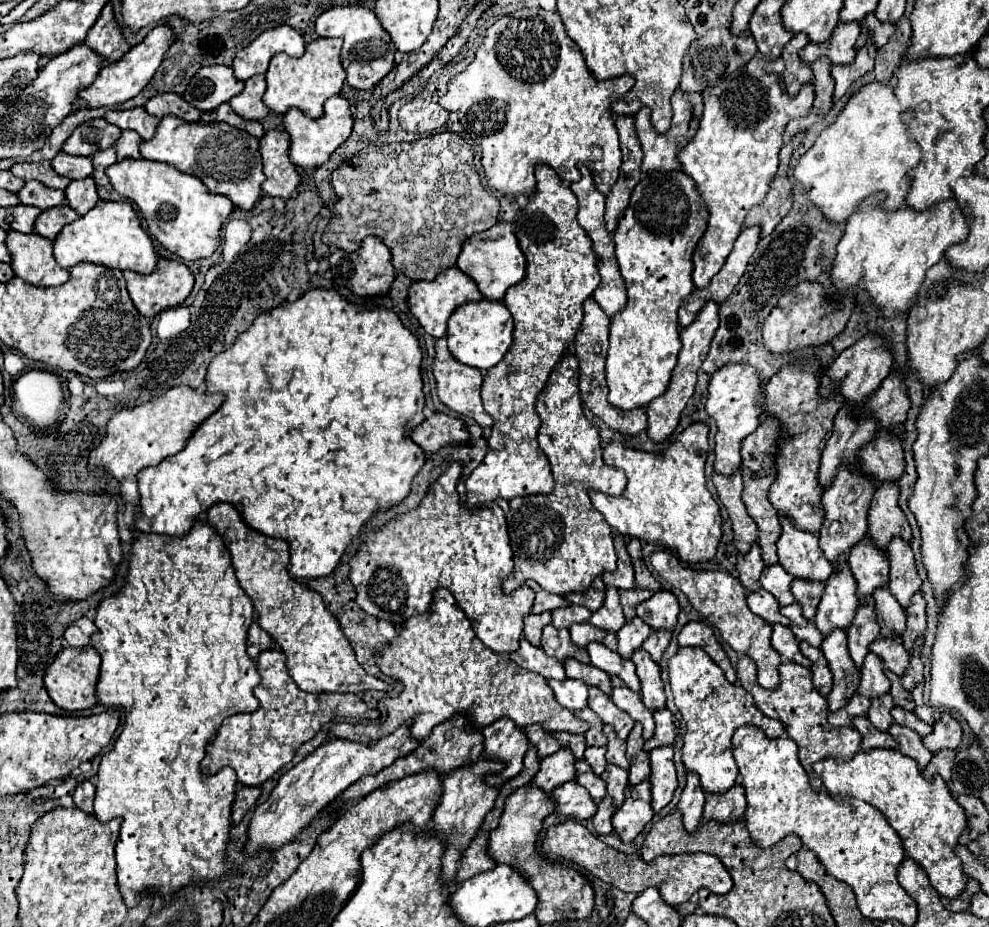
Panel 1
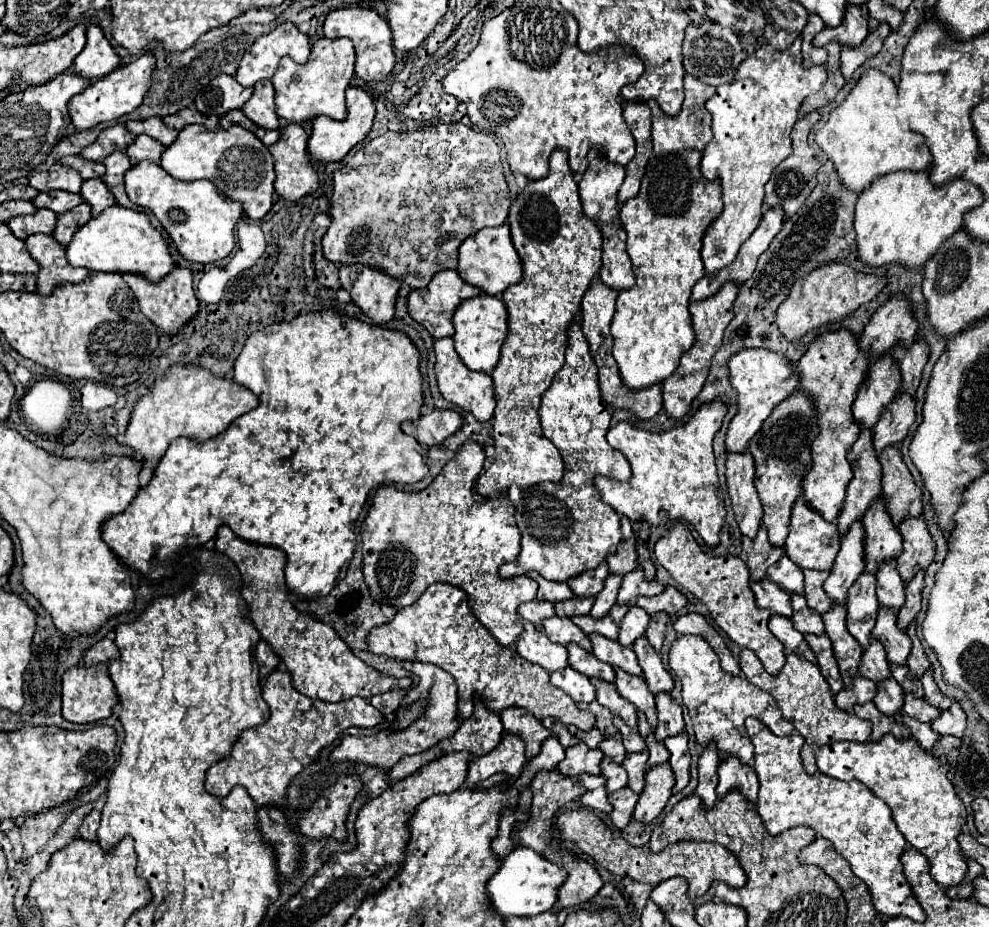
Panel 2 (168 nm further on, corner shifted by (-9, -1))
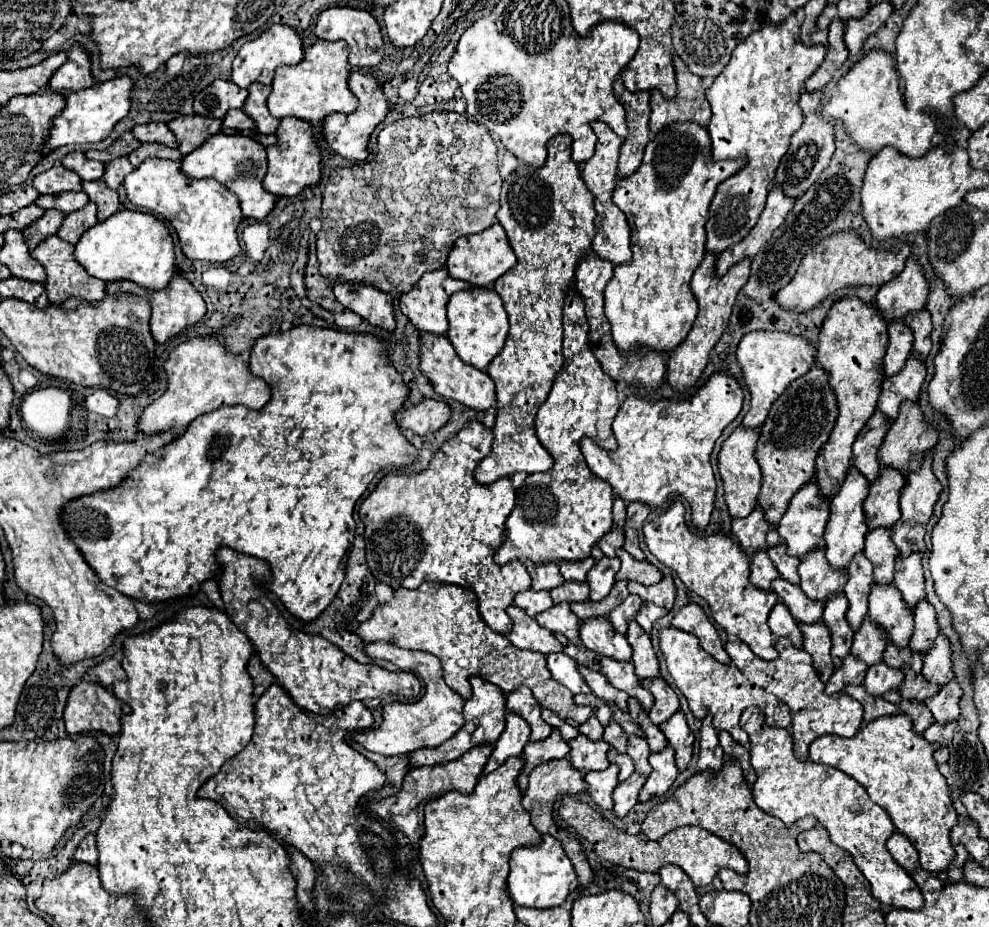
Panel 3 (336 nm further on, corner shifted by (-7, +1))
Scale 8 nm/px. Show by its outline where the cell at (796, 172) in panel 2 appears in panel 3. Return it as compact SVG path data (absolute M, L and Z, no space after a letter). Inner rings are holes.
M803 93L799 99L799 107L803 109L805 121L801 125L801 129L797 133L793 133L791 137L791 145L789 151L785 153L785 157L781 159L777 171L775 171L775 185L779 189L783 189L783 193L791 199L799 199L823 173L823 169L829 165L831 155L835 153L835 143L833 143L833 125L825 123L819 119L817 109L821 105L821 93Z

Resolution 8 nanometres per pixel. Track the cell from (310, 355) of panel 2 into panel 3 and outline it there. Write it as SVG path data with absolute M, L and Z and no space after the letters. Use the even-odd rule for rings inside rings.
M297 325L297 327L291 327L289 331L267 333L259 337L249 355L249 371L251 375L265 379L265 383L271 387L271 401L263 409L251 411L242 405L228 406L219 408L209 415L197 417L195 421L189 423L189 427L185 429L181 437L165 445L161 451L147 455L145 461L139 465L139 469L133 471L125 479L121 489L117 487L117 489L89 495L89 497L85 495L69 503L63 513L63 525L69 537L75 541L75 545L83 553L85 561L89 561L93 571L99 575L99 579L127 597L141 599L141 601L167 601L181 595L195 595L203 581L217 575L219 565L215 561L215 551L217 547L227 545L239 553L265 559L273 571L273 581L267 585L267 589L273 591L283 601L287 611L291 611L295 617L303 621L313 621L333 601L339 585L343 583L345 565L341 565L341 561L353 543L353 535L355 535L353 509L355 509L357 499L365 493L365 489L369 487L369 483L375 479L375 475L381 469L385 467L399 469L417 461L417 449L407 441L407 437L401 433L395 421L397 411L401 411L407 401L409 387L399 375L399 371L393 367L393 361L387 351L387 343L381 337L371 335L371 333L347 333L339 329L323 329L323 327L313 327L313 325Z

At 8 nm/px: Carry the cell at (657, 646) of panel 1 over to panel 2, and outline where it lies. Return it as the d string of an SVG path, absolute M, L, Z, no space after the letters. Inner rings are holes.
M655 613L655 615L651 615L651 621L649 621L649 627L647 627L645 635L647 635L647 639L649 639L649 643L653 645L655 651L659 651L661 645L663 645L667 619L669 619L669 615L665 615L665 613Z

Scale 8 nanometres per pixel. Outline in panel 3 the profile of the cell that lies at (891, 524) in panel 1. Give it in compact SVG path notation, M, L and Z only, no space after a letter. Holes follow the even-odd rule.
M903 403L899 417L893 421L891 429L885 435L885 441L879 447L877 457L881 467L893 467L899 473L907 475L911 471L911 451L919 445L923 445L923 449L931 449L935 441L937 433L923 421L919 405Z

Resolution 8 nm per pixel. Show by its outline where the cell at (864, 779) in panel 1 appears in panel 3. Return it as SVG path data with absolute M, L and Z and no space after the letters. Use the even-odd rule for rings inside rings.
M899 713L875 719L873 723L861 727L851 739L839 735L817 737L809 747L809 757L813 763L835 767L861 785L867 785L871 801L889 813L897 831L917 849L921 867L929 873L943 873L955 857L949 833L957 823L957 813L947 781L933 759L937 749L939 745L913 733L909 717Z

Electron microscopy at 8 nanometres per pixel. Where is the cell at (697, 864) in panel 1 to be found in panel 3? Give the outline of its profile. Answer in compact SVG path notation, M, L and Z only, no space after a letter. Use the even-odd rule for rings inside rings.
M563 797L561 807L559 807L559 817L569 827L573 827L579 835L583 835L593 845L595 853L601 859L627 867L627 869L657 873L661 865L677 865L691 877L695 887L707 887L717 875L717 871L721 869L733 869L739 875L747 873L747 861L741 855L741 851L735 845L723 841L721 837L701 827L679 827L679 829L669 831L661 841L649 841L643 835L629 835L629 833L615 829L613 823L607 821L601 813L597 813L593 807L589 807L587 803L581 803L575 797Z

